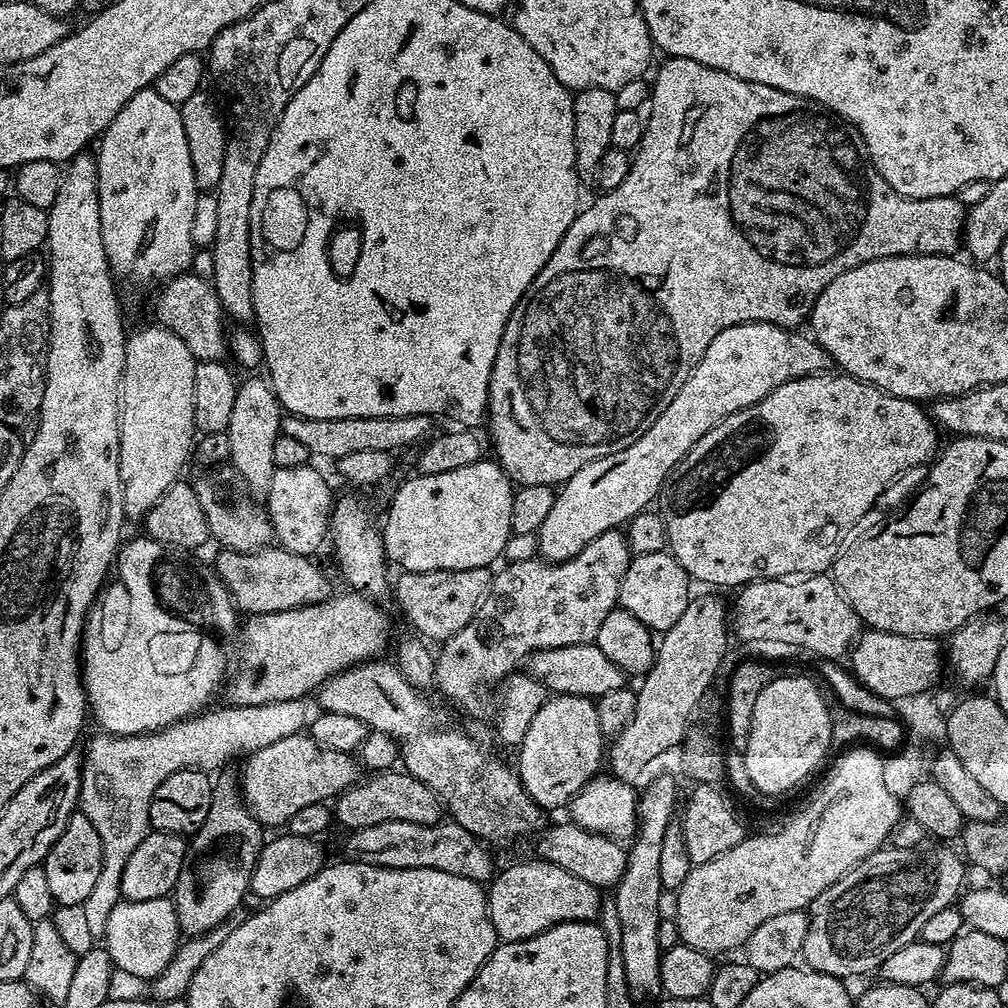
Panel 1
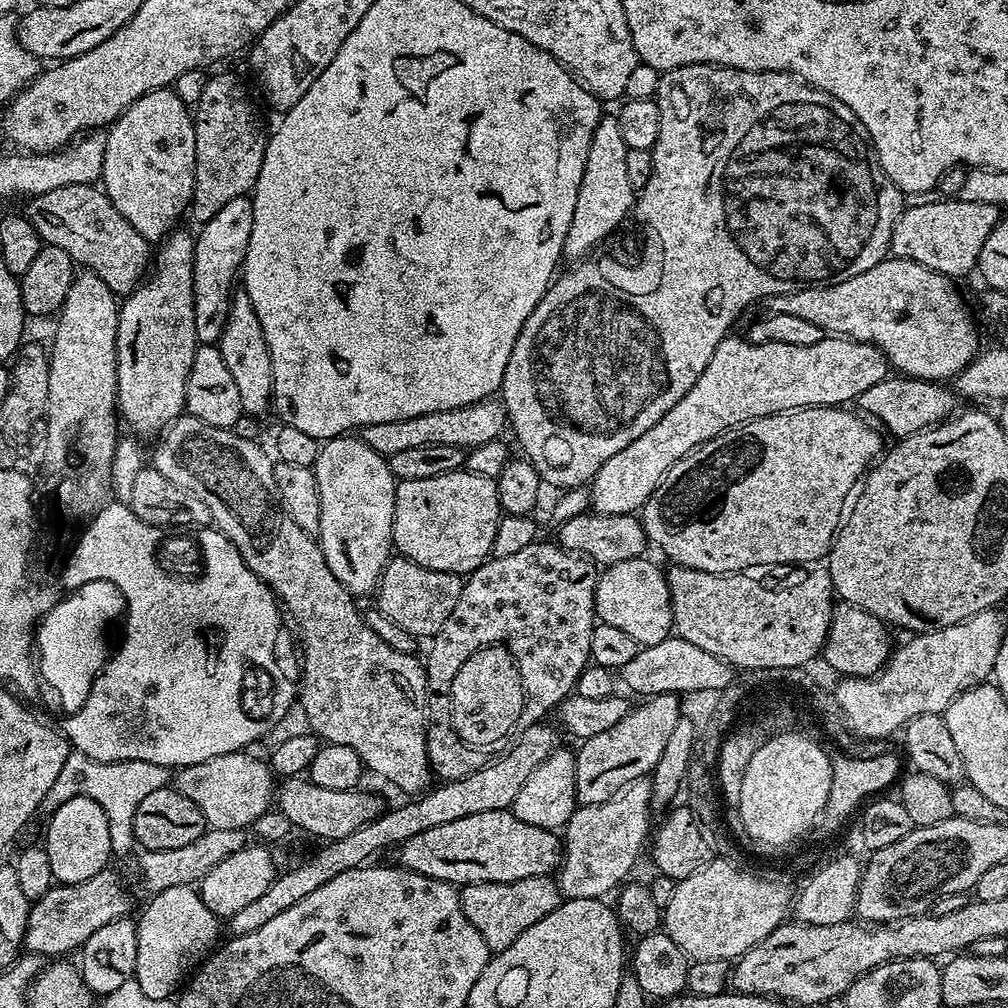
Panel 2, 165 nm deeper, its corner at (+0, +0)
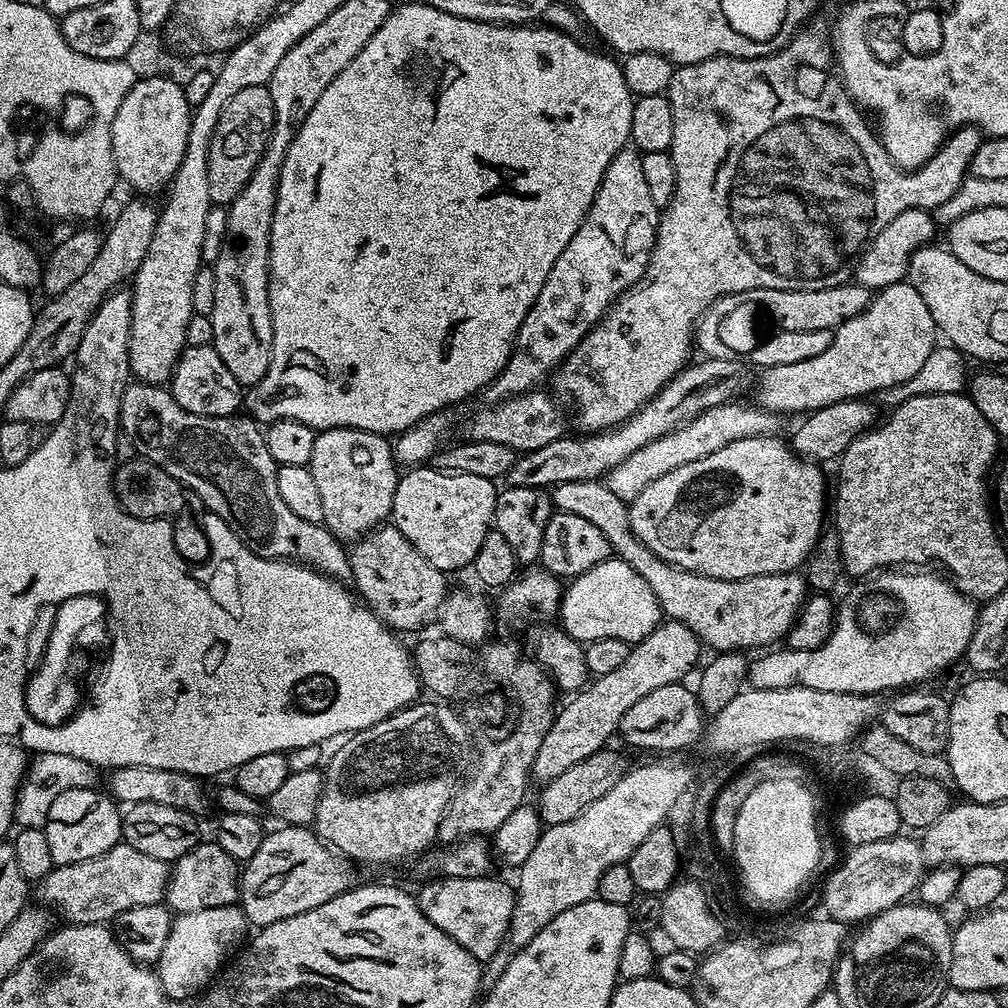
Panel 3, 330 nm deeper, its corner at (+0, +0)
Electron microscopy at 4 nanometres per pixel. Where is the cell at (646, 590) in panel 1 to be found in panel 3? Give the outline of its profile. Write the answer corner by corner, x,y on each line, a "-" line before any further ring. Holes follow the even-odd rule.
609,558
575,577
563,589
558,613
559,627
581,642
598,638
622,638
628,644
646,638
662,623
662,613
654,590
646,586
646,578
626,562

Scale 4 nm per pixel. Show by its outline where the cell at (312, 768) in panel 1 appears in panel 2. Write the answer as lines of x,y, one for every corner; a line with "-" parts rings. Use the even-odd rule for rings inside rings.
244,750
218,754
218,758
206,758
206,762
192,764
175,773
176,791
188,796
190,802
202,810
202,818
208,828
247,829
263,812
273,807
274,773
263,759
255,760
248,754

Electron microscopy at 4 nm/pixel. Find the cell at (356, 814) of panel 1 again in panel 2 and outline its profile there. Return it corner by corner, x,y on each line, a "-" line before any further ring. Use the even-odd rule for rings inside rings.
303,775
289,776
279,781
274,792
275,807
290,818
293,829
309,832
317,836
317,841
327,842
341,840
346,834
354,834
358,826
366,826
366,822
376,820
380,813
385,811
383,804
372,792
361,790
326,790
318,786

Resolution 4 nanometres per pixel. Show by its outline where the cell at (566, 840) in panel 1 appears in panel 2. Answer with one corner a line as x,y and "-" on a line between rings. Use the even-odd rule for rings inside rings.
482,810
482,814
469,814
466,818
458,818
455,822
446,822
442,826
434,826
431,830
422,830
422,834
414,834
405,844
399,845
399,867
408,868
418,874
426,874
426,878
438,878
447,884
463,886
466,884
489,884
490,882
522,882
522,878
538,878
552,876
559,869
562,859
562,840
551,828
530,826
530,822
522,822
511,810

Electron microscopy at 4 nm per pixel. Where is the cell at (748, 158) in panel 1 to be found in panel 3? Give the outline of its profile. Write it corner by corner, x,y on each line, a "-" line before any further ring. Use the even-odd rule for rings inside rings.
809,19
783,48
779,48
777,52
771,52
768,56
759,56
749,60
737,56
715,56
702,62
681,64
673,71
666,95
670,102
670,110
674,114
674,138
670,155
674,162
676,185
671,202
668,203
667,208
663,209
659,217
658,231
651,245
653,248
650,248
648,269
645,270
642,279
636,283
636,287
629,288
609,308
599,324
589,330
586,338
578,342
575,350
560,363
559,368
550,377
550,385
552,384
553,388
551,391
569,409
576,408
576,420
580,423
581,433
591,434
611,430
626,418
630,418
638,409
643,408
646,402
650,402
650,398
657,396
666,386
666,382
675,378
689,363
688,355
694,352
694,337
700,317
721,296
732,296
736,292
747,294
755,288
773,288
793,292
794,290
822,290
830,286
847,284
853,279
856,263
866,250
866,246
870,246
870,242
878,238
878,234
884,229
886,222
890,222
890,218
898,218
902,208
931,210
942,206
942,202
948,201
957,192
958,186
962,186
962,182
970,175
974,154
978,154
978,146
982,146
986,138
984,131
981,128
975,128
973,124
957,127
953,131
956,133
953,136
951,133
941,144
939,152
931,156
921,168
901,171
896,167
890,154
886,154
877,133
873,129
871,132
867,122
860,117
861,109
849,96
844,88
843,80
834,71
829,21
816,19

